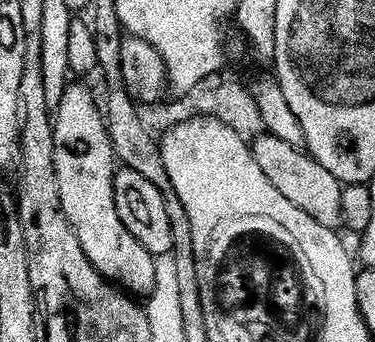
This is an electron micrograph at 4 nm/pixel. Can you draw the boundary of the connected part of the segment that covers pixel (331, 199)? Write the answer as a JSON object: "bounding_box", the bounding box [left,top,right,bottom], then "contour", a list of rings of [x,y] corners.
{"bounding_box":[252,131,343,230],"contour":[[[263,131],[261,134],[253,137],[252,149],[254,160],[259,163],[264,174],[271,180],[273,186],[276,186],[276,190],[280,190],[280,194],[284,198],[288,198],[288,202],[294,204],[295,209],[299,213],[305,213],[317,225],[323,224],[333,230],[337,229],[343,223],[341,206],[343,185],[335,176],[328,174],[328,170],[324,170],[324,166],[317,164],[309,151],[303,150],[296,145],[289,145],[288,142],[284,142],[283,138],[278,138],[276,134],[267,131]]]}

